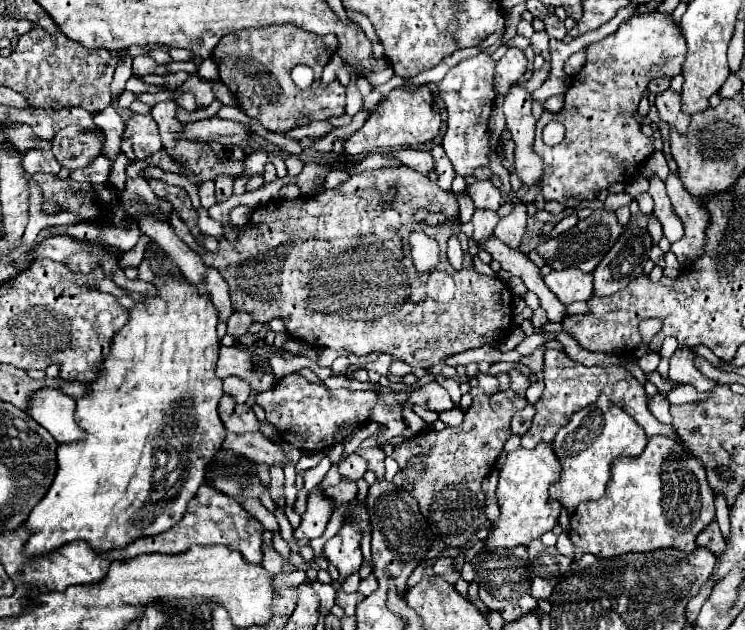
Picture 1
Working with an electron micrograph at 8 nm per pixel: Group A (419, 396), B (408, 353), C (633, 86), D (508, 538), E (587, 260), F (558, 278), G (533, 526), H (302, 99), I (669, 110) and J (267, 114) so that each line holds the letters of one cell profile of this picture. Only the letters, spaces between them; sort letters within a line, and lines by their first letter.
A
B
C
D G
E
F
H J
I

